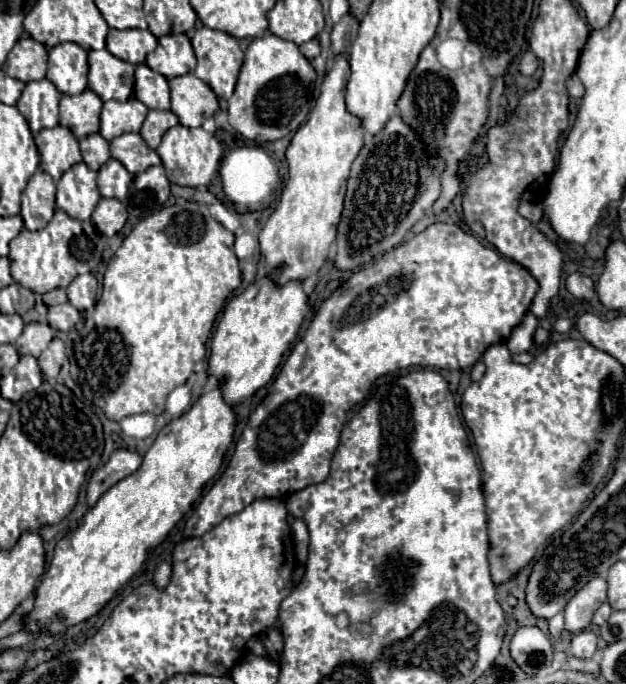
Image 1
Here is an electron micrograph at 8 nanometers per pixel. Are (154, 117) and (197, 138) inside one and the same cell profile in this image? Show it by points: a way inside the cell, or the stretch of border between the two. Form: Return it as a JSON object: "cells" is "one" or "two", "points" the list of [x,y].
{"cells":"two","points":[[156,150],[160,146],[160,143],[162,142],[164,133],[166,133],[168,129],[171,129],[172,127],[175,127],[179,124]]}

